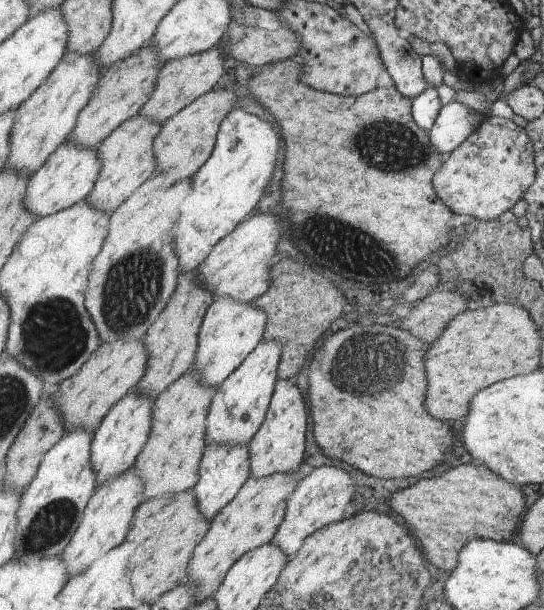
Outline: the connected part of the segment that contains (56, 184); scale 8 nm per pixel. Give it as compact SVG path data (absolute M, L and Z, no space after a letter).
M67 139L49 157L45 166L32 175L27 187L27 198L25 198L27 210L37 214L38 219L42 219L85 201L99 180L101 168L103 168L103 162L99 158L97 147L81 148Z

